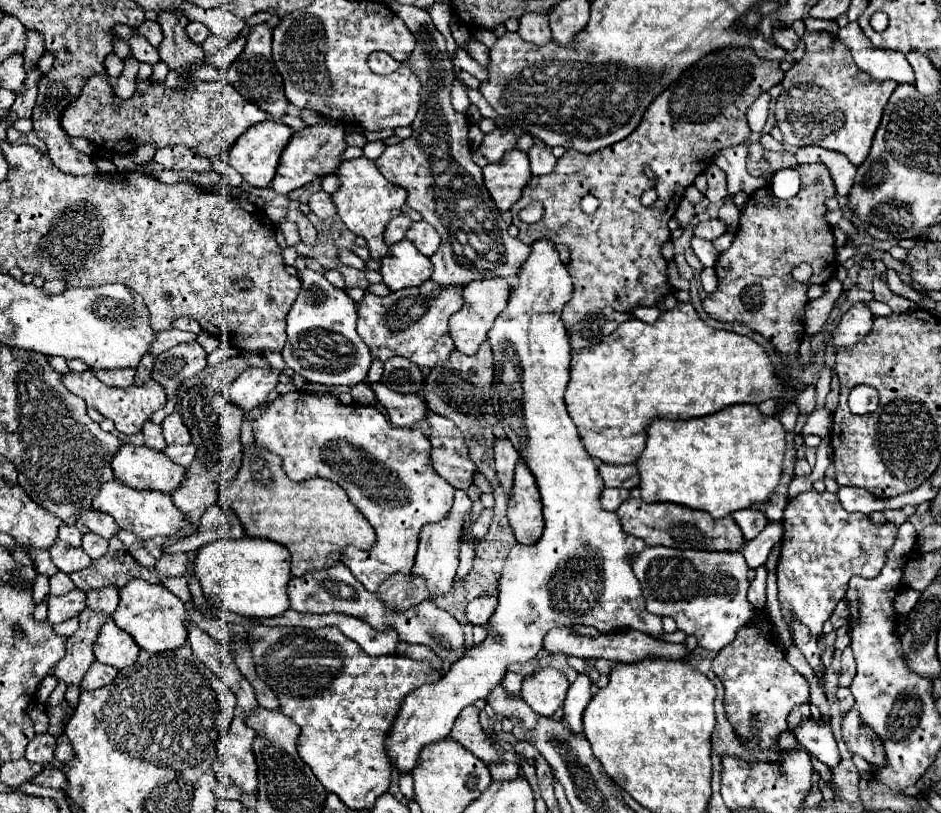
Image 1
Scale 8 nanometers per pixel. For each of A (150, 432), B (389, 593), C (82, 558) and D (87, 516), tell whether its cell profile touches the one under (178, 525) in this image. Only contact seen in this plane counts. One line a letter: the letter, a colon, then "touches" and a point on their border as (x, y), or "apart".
A: apart
B: apart
C: apart
D: touches (107, 513)

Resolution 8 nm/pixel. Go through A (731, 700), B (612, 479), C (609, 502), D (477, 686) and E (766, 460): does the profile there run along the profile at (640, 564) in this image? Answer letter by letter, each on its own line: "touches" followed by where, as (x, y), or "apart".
A: touches (738, 631)
B: apart
C: apart
D: touches (642, 594)
E: apart

